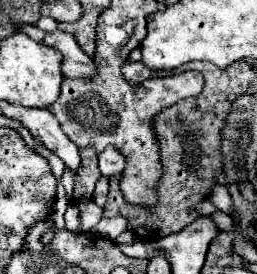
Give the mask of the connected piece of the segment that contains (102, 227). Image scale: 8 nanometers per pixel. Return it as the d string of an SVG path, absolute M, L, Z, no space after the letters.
M118 216L118 218L102 218L102 220L92 228L92 232L100 234L100 236L104 236L104 238L110 238L110 240L116 240L116 236L118 236L120 232L124 232L124 230L126 230L126 220L122 220L122 216Z

